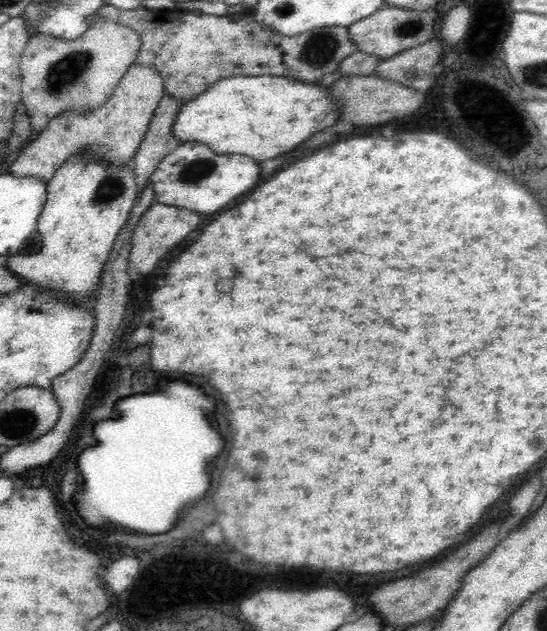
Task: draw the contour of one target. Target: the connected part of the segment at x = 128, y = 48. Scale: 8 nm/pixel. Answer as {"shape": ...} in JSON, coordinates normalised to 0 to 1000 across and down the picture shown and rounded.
{"shape":[[[181,27],[135,65],[59,55],[35,108],[42,124],[38,165],[46,170],[59,211],[73,212],[90,192],[117,176],[155,179],[197,160],[227,116],[247,101],[256,70],[256,57],[243,46]]]}

